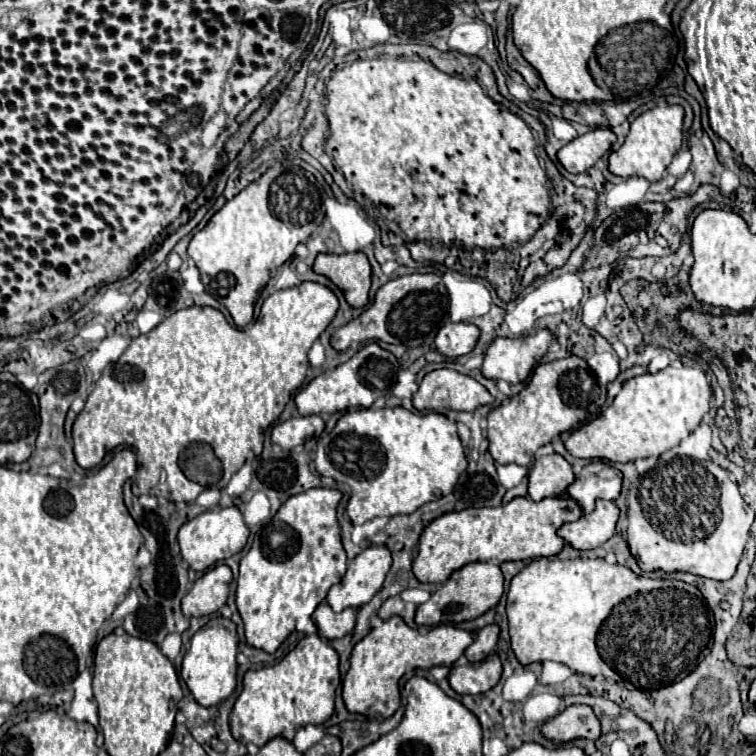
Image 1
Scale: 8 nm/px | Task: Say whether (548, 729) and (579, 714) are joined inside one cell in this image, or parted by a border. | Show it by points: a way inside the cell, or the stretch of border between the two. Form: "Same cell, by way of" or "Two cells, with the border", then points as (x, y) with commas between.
Same cell, by way of (563, 720)

